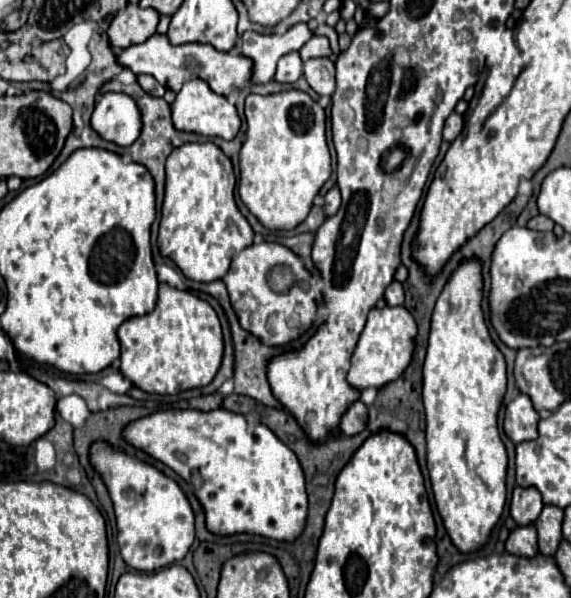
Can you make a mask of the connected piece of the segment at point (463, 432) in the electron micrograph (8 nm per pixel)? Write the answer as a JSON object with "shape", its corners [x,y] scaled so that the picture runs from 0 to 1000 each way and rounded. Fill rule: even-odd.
{"shape":[[[813,436],[771,490],[757,527],[757,550],[750,590],[743,604],[743,687],[746,687],[746,734],[750,734],[750,791],[757,804],[760,838],[778,868],[778,881],[792,908],[823,925],[844,915],[886,841],[886,751],[872,731],[872,681],[886,657],[886,604],[855,560],[844,527],[844,443],[837,436]]]}

